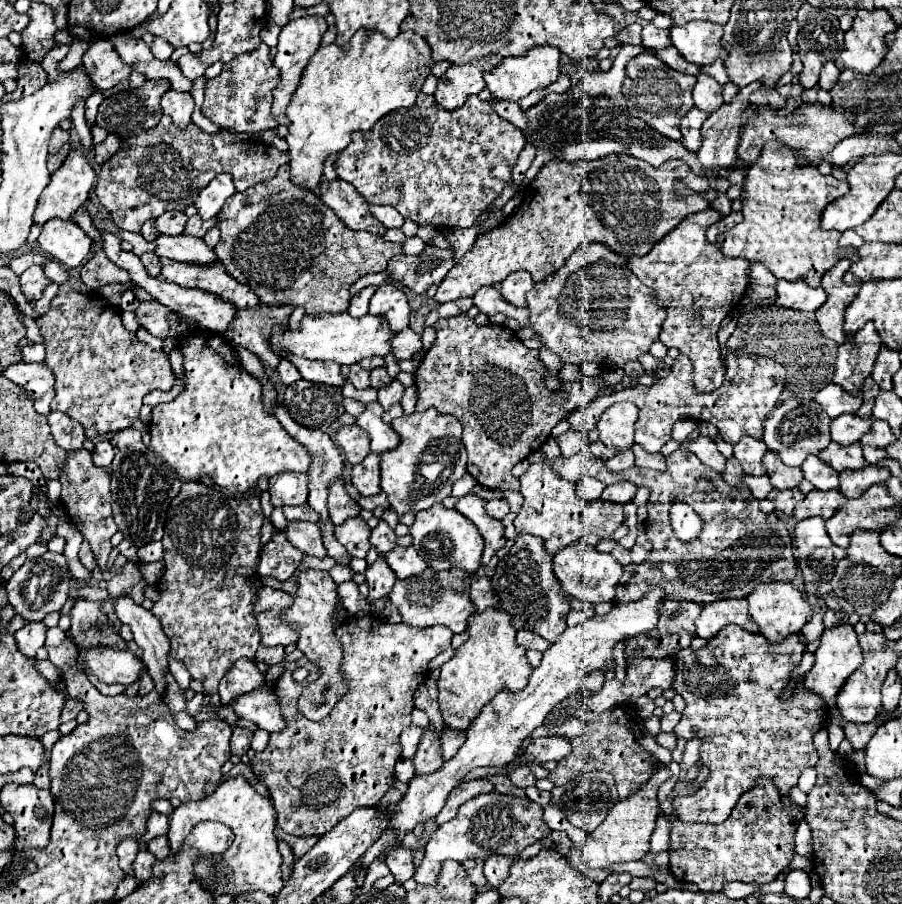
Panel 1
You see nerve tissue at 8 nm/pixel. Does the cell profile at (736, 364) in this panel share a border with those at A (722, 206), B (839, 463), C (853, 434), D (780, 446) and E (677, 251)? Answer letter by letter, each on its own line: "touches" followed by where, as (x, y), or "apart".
A: apart
B: apart
C: apart
D: touches (766, 419)
E: touches (692, 377)

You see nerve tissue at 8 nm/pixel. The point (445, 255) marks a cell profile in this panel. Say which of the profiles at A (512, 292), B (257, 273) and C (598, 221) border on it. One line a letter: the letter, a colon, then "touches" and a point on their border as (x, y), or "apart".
A: apart
B: touches (391, 259)
C: touches (447, 273)

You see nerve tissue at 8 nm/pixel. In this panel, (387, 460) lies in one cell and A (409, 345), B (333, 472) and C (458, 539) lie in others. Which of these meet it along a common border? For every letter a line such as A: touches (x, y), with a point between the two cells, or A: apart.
A: apart
B: apart
C: touches (429, 507)

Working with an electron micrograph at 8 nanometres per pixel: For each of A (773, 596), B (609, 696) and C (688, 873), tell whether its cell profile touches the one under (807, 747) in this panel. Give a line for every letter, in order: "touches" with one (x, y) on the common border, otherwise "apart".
A: touches (776, 642)
B: touches (675, 670)
C: touches (720, 822)

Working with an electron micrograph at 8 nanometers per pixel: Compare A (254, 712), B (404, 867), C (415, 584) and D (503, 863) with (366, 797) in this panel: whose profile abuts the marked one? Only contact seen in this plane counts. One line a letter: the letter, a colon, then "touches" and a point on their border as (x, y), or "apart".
A: touches (280, 712)
B: apart
C: touches (429, 625)
D: apart

